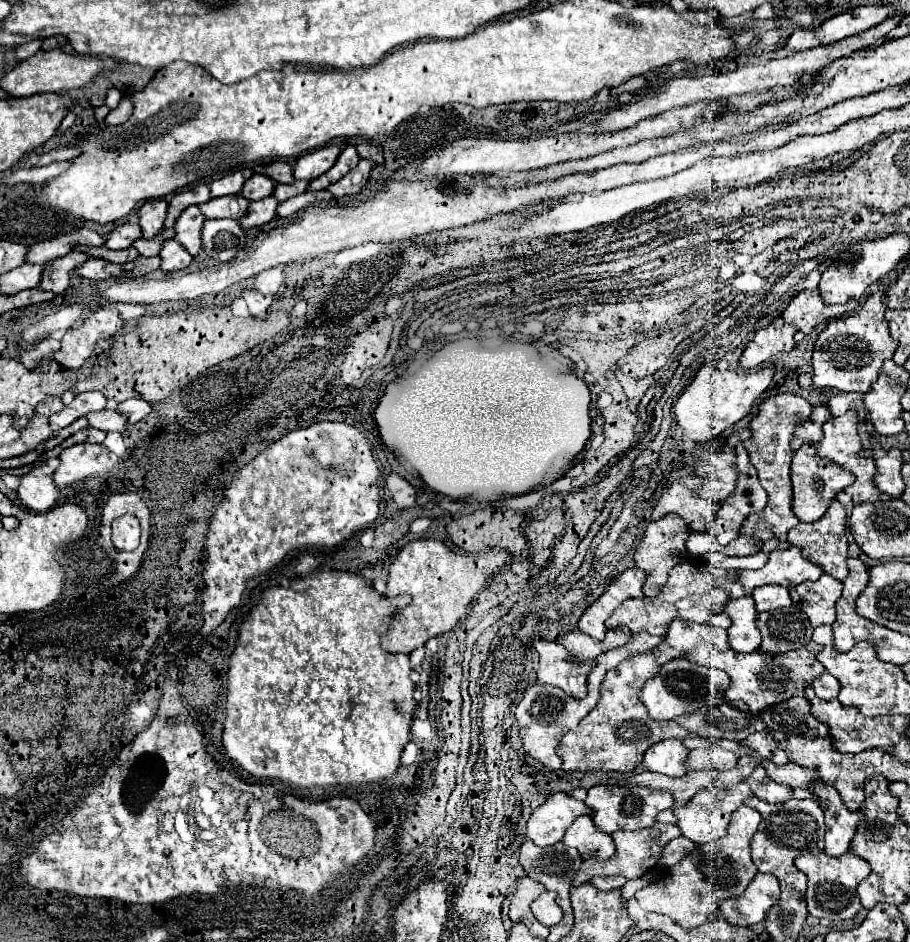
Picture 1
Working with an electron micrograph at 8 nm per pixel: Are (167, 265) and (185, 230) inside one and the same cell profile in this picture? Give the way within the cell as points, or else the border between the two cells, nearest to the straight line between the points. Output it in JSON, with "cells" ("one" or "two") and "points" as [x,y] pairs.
{"cells":"two","points":[[174,238],[178,243],[180,243],[180,245],[182,245],[182,247],[184,247],[184,249],[186,249],[186,251],[193,258]]}

